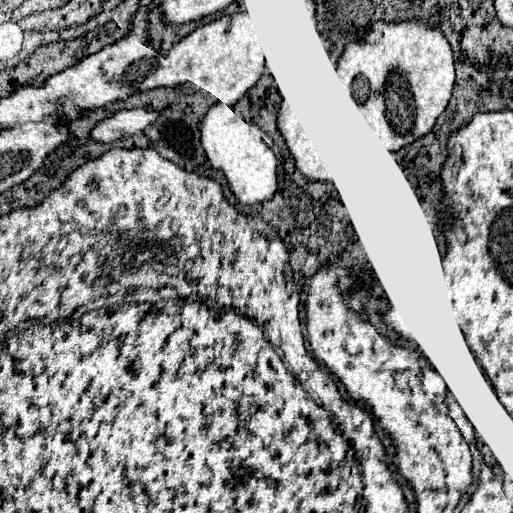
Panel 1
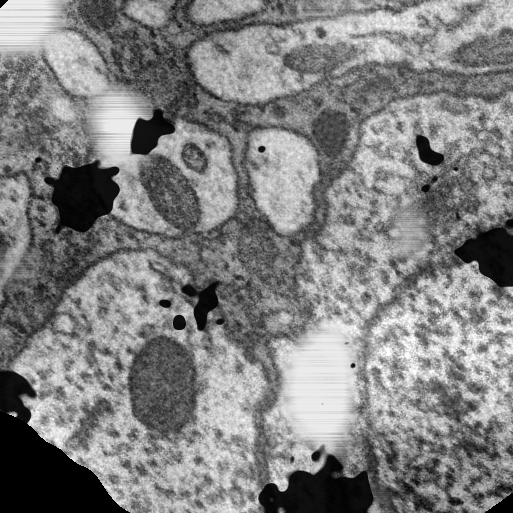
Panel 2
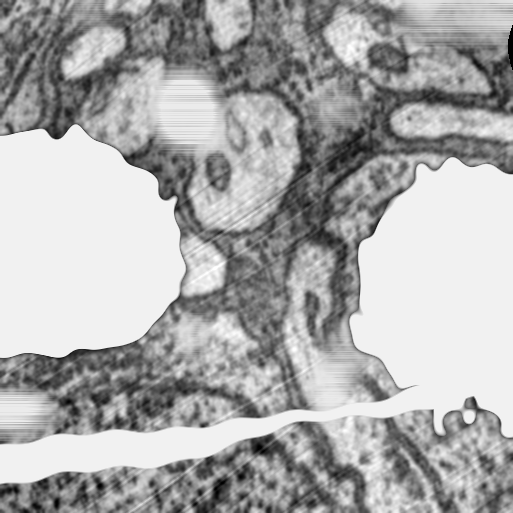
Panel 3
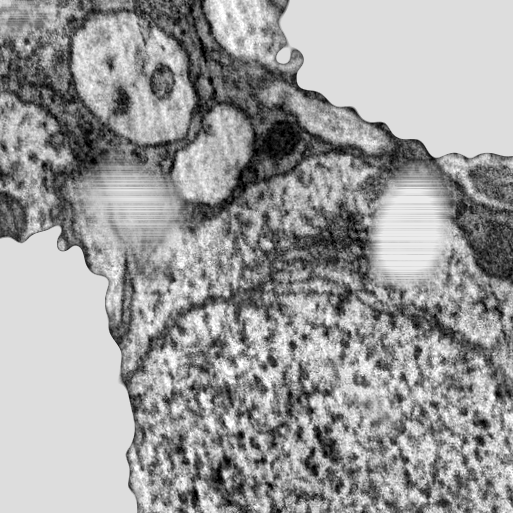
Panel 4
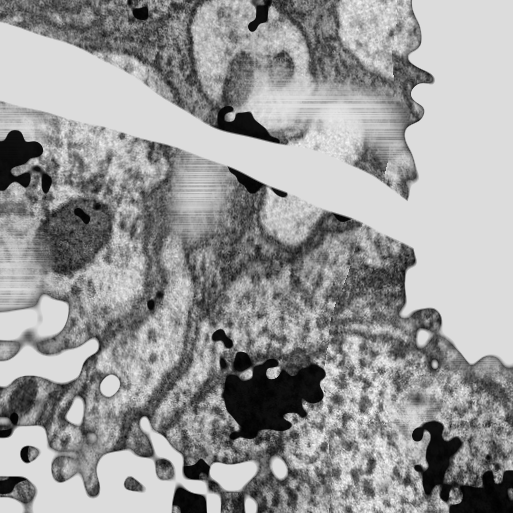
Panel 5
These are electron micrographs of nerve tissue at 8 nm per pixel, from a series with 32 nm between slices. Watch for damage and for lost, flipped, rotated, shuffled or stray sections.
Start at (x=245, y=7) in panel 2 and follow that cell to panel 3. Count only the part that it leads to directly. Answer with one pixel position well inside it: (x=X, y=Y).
(x=93, y=50)

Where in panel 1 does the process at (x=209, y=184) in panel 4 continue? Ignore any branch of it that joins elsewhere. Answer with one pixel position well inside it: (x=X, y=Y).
(x=230, y=139)

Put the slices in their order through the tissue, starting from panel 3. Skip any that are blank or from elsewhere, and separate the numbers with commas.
3, 4, 5, 1, 2

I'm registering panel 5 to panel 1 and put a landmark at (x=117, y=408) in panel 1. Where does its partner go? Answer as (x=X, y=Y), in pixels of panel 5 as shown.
(x=370, y=442)

